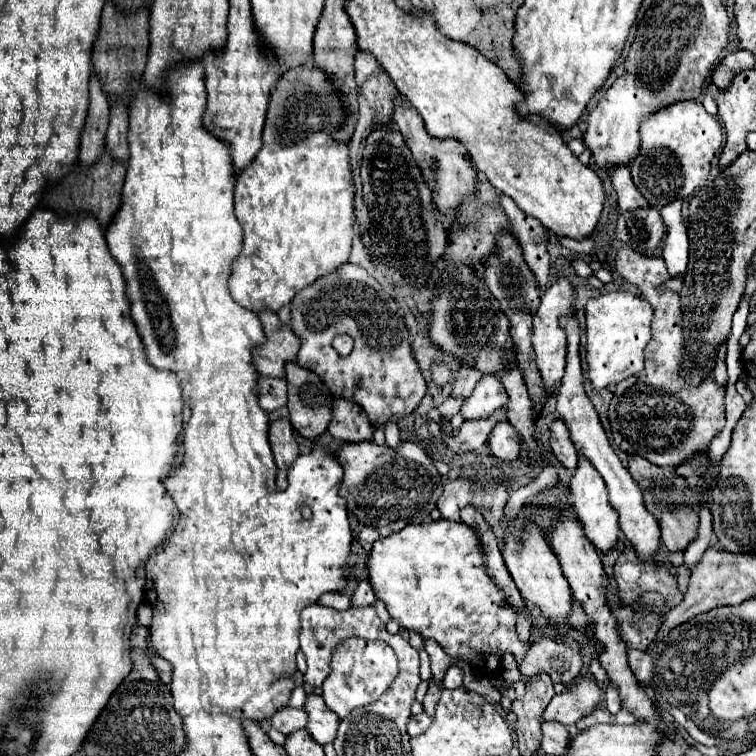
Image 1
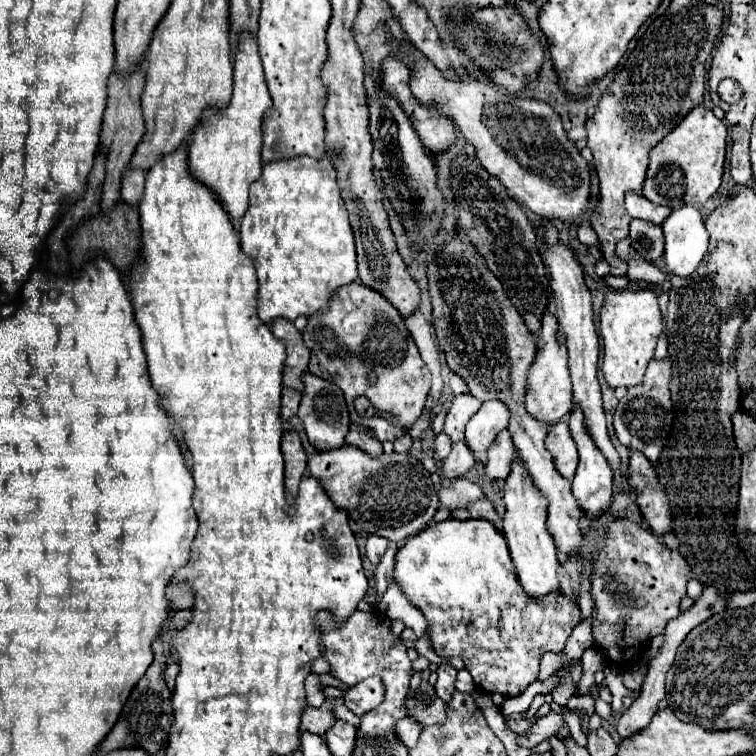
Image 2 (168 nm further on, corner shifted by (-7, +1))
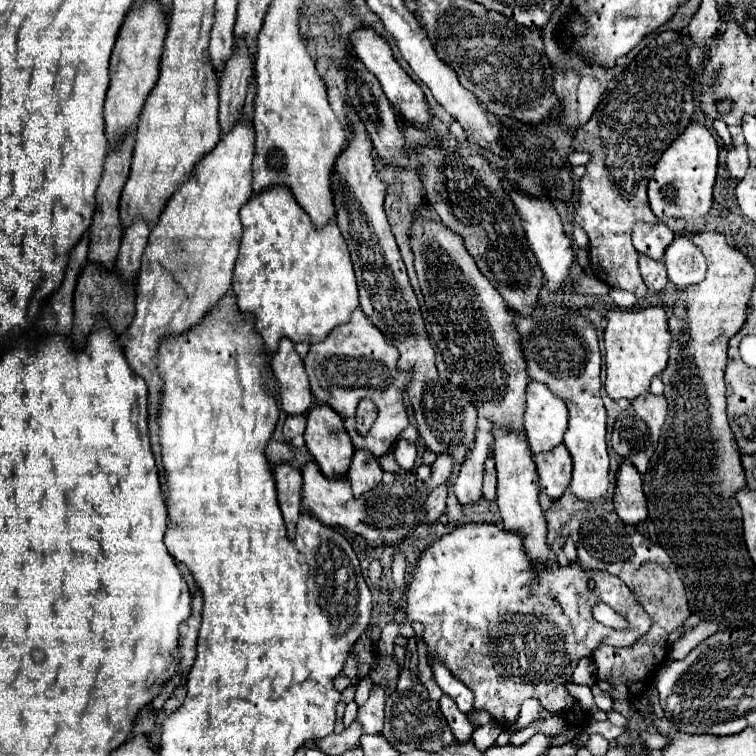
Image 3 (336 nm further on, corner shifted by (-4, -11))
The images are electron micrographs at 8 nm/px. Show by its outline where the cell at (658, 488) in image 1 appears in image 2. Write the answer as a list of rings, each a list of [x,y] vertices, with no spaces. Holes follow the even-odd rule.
[[[634,450],[630,454],[628,484],[634,492],[638,510],[652,532],[658,536],[670,532],[670,508],[666,508],[666,492],[662,492],[662,486],[654,476],[654,468],[646,456],[642,456],[642,452]]]

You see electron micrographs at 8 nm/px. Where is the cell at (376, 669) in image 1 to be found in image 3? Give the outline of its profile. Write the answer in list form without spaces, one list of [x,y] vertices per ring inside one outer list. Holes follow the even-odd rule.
[[[374,685],[367,702],[357,710],[357,722],[363,726],[365,734],[379,734],[384,726],[386,694],[379,685]]]

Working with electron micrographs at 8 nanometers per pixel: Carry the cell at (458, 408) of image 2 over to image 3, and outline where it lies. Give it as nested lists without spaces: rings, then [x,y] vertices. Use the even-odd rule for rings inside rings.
[[[443,452],[443,456],[437,456],[437,460],[433,462],[433,472],[431,472],[431,476],[425,480],[427,490],[433,490],[435,486],[447,482],[449,476],[451,476],[451,472],[453,472],[453,464],[455,464],[455,462],[451,460],[451,456],[445,456],[445,454],[447,454],[447,452]]]

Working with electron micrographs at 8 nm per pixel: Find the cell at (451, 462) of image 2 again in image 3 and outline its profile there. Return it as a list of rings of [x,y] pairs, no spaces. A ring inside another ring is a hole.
[[[441,484],[439,488],[435,488],[427,502],[425,502],[425,520],[429,522],[435,522],[439,520],[439,516],[445,512],[445,506],[447,506],[447,494],[449,494],[449,484]]]

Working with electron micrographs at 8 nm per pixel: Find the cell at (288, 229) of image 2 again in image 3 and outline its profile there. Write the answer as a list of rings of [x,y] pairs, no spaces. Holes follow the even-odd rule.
[[[271,186],[259,194],[253,194],[253,198],[241,208],[241,224],[243,236],[235,262],[233,290],[239,310],[255,316],[255,328],[265,342],[267,354],[277,350],[277,344],[283,336],[291,338],[293,342],[315,344],[321,342],[335,326],[349,322],[351,312],[359,306],[357,282],[347,244],[335,220],[329,220],[321,228],[315,226],[287,186]]]

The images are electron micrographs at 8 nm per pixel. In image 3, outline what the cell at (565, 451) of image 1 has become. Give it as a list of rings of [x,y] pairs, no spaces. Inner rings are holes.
[[[565,444],[555,446],[551,452],[541,452],[535,456],[541,492],[547,494],[551,500],[563,496],[571,482],[571,454],[567,452]]]

